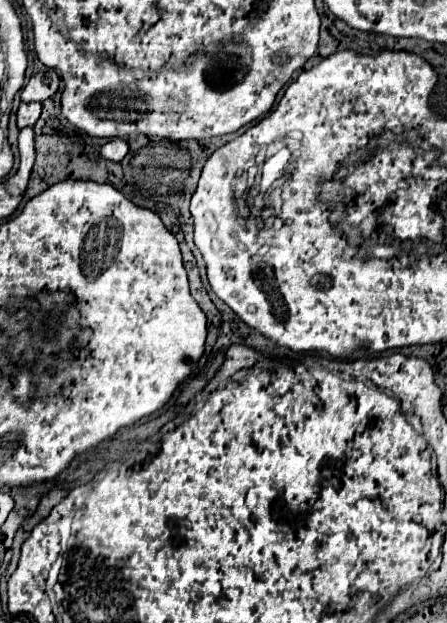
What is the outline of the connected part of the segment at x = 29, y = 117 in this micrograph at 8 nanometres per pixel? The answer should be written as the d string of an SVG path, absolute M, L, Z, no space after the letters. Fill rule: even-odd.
M31 102L31 104L21 104L17 110L17 126L25 128L25 126L33 126L37 122L41 114L41 104L39 102Z

